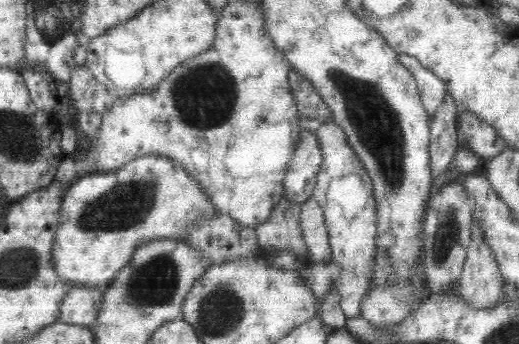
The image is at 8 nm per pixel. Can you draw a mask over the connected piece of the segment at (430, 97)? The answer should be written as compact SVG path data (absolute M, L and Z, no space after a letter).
M399 55L399 63L407 68L415 78L422 104L430 118L433 118L438 114L438 110L447 96L445 82L426 70L411 56Z

